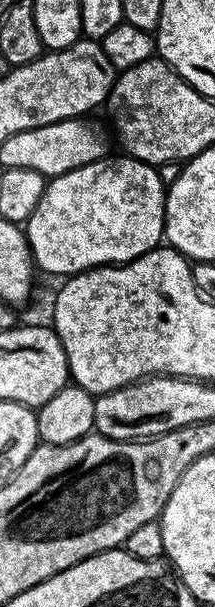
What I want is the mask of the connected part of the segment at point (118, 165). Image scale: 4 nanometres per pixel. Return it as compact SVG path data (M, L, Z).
M119 155L90 162L45 183L42 198L26 221L28 248L39 271L67 278L90 268L127 264L161 243L165 181L160 181L153 165Z

